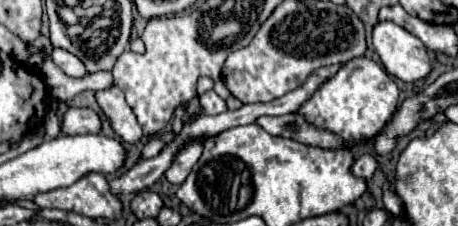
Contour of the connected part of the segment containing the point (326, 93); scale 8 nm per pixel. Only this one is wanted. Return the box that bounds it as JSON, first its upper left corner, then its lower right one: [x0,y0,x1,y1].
[298,58,400,146]

